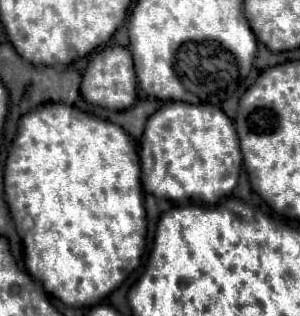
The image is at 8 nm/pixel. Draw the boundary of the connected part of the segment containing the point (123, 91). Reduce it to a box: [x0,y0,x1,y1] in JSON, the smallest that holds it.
[81,46,137,110]

